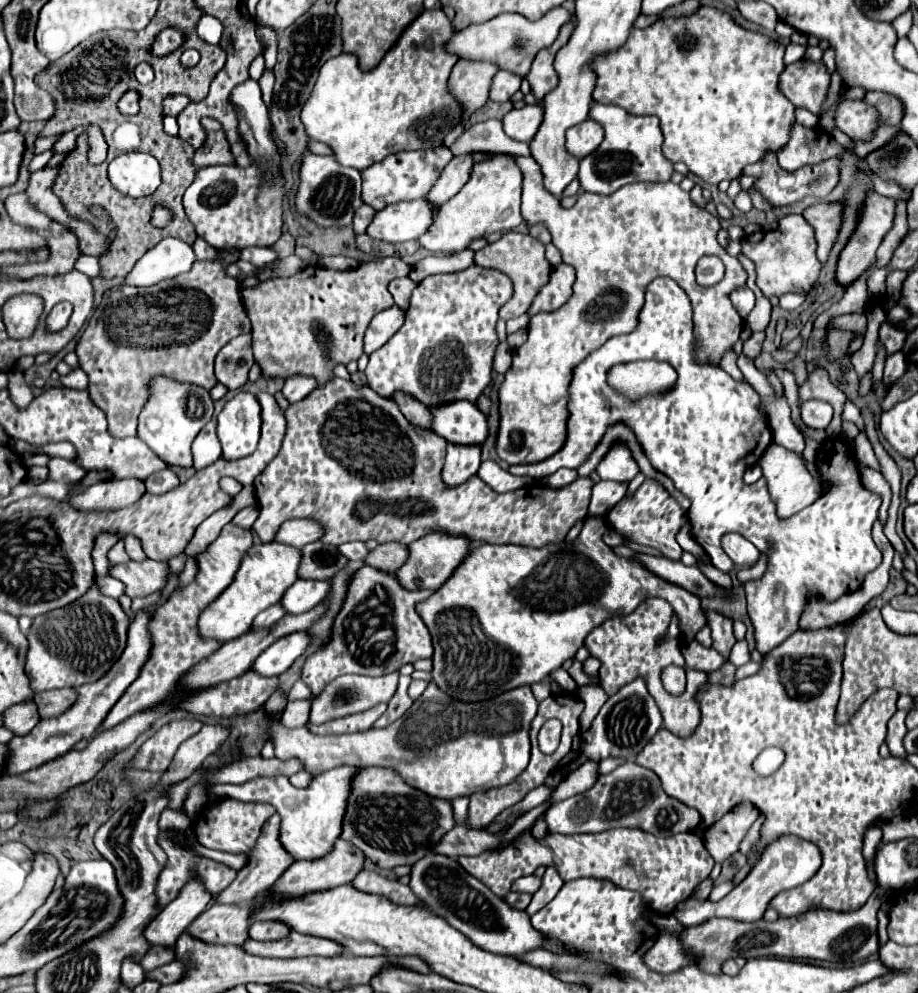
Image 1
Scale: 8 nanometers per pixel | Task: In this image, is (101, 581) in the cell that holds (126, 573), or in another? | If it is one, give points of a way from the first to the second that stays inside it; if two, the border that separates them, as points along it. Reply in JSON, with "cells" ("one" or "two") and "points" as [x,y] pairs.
{"cells":"two","points":[[108,575],[111,576],[113,579],[119,580],[119,583],[124,584],[123,595]]}

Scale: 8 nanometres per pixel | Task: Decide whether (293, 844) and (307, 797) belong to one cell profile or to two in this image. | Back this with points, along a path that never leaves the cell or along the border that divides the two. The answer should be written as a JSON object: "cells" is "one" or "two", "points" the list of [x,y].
{"cells":"one","points":[[308,823]]}

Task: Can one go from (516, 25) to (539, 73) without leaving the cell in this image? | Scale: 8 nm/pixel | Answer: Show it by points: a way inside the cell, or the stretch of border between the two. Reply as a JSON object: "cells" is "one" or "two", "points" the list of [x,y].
{"cells":"two","points":[[526,77],[536,54],[544,48],[549,48],[559,36],[563,25],[567,24],[574,17]]}

